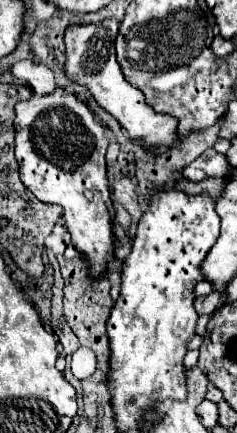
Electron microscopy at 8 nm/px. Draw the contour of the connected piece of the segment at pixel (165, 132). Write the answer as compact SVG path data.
M103 20L99 24L85 24L85 26L69 26L65 32L65 46L67 46L65 76L71 82L87 86L97 104L119 122L129 140L147 148L153 146L163 150L173 148L177 140L177 118L169 114L157 114L151 106L145 104L141 90L137 90L123 78L123 72L115 58L117 30L119 30L117 20Z

